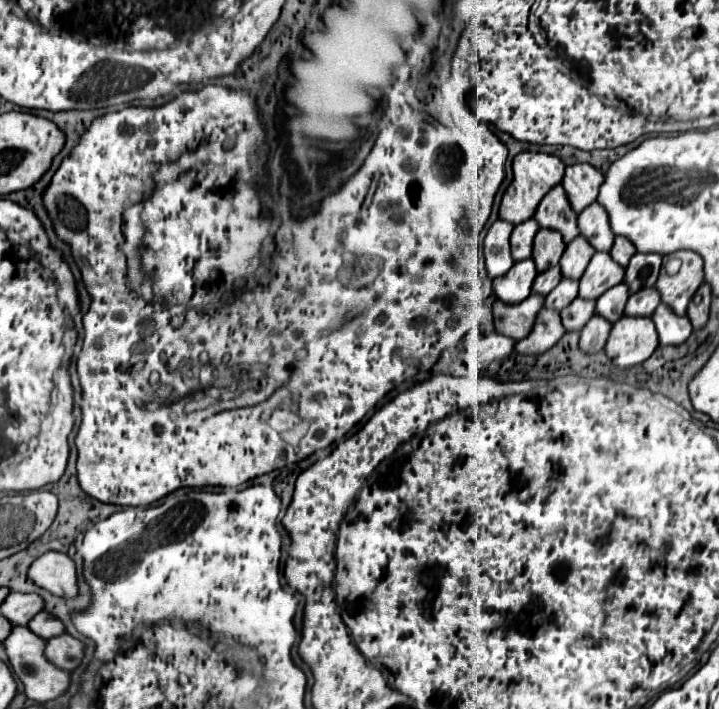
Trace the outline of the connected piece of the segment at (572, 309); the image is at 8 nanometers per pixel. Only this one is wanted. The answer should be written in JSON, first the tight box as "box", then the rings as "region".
{"box":[561,298,595,332],"region":[[[575,298],[567,308],[561,310],[561,320],[567,332],[579,332],[587,320],[595,314],[595,302],[593,300],[583,300]]]}

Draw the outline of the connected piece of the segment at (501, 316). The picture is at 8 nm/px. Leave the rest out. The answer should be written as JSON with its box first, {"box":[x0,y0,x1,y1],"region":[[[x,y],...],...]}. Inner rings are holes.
{"box":[493,294,545,342],"region":[[[531,294],[527,300],[517,304],[505,304],[501,300],[495,300],[493,304],[495,332],[505,334],[515,342],[525,338],[533,328],[537,312],[543,308],[543,300],[545,298],[539,294]]]}

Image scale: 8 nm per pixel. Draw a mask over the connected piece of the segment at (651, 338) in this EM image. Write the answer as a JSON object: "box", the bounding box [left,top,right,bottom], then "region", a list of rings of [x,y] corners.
{"box":[605,316,657,368],"region":[[[623,316],[613,324],[605,352],[619,368],[631,368],[645,362],[657,346],[657,330],[651,318]]]}

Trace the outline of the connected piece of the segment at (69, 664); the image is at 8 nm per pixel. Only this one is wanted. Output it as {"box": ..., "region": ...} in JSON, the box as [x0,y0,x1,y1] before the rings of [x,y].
{"box":[45,634,83,672],"region":[[[61,634],[45,642],[45,654],[47,660],[51,660],[51,664],[63,668],[65,672],[71,672],[81,664],[83,644],[69,634]]]}

